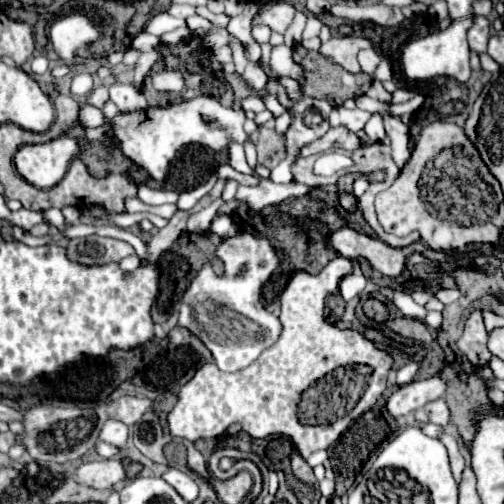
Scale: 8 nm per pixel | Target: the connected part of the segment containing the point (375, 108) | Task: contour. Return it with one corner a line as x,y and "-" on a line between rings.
362,95
355,100
357,108
371,113
384,112
388,109
389,104
379,100
372,99
366,95

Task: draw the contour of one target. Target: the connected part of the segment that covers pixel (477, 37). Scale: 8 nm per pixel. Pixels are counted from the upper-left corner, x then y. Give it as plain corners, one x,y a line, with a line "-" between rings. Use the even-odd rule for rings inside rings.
476,16
472,28
468,30
468,44
474,52
486,52
488,46
488,38
490,38
490,22
484,16

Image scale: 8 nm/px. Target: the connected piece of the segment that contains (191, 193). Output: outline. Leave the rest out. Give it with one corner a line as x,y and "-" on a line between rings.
212,175
204,184
192,190
182,192
176,203
178,209
186,211
193,208
205,195
211,191
217,180
217,176

